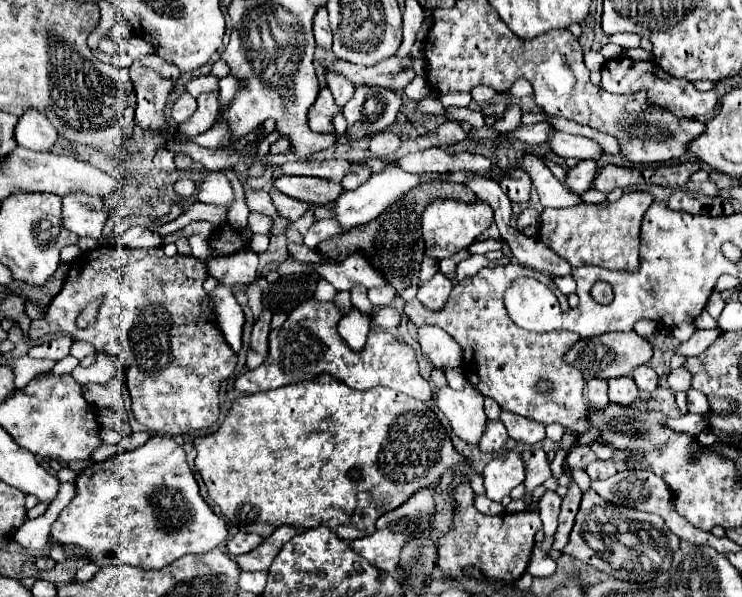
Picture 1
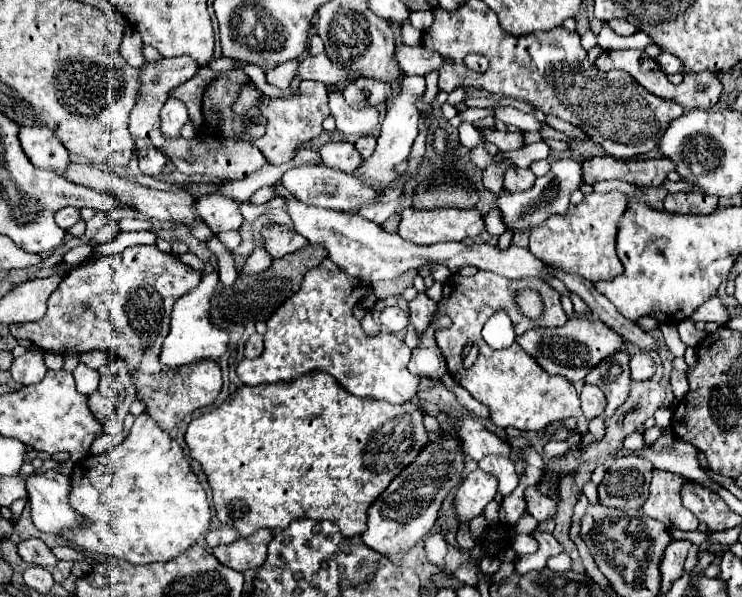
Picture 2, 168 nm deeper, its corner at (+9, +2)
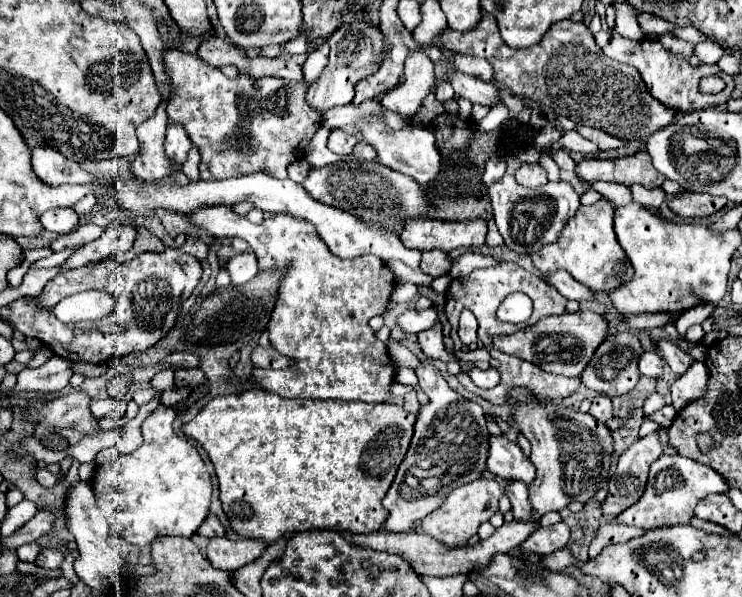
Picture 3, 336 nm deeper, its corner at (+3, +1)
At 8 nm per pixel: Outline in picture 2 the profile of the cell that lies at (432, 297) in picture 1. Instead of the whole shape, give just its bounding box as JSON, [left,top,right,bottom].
[410,292,438,334]

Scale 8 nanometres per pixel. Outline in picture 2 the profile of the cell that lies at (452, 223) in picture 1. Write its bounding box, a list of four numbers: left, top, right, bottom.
[398,206,484,246]

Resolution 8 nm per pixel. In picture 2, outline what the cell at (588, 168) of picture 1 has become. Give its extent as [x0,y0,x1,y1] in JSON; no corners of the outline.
[496,158,582,232]

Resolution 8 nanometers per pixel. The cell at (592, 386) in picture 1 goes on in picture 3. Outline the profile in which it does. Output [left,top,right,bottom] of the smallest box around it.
[590,395,612,423]

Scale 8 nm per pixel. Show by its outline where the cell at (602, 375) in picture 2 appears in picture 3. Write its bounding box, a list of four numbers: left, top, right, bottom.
[582,331,642,397]

